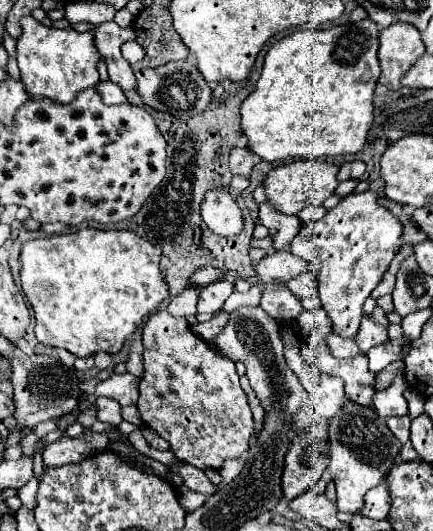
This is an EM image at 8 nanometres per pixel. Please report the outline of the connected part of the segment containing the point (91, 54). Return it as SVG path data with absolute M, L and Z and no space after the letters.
M32 16L20 18L22 36L16 44L18 66L22 72L22 82L26 92L34 98L50 98L54 102L70 102L84 88L94 86L100 76L96 70L98 50L94 46L94 36L88 32L76 32L72 28L48 28Z

